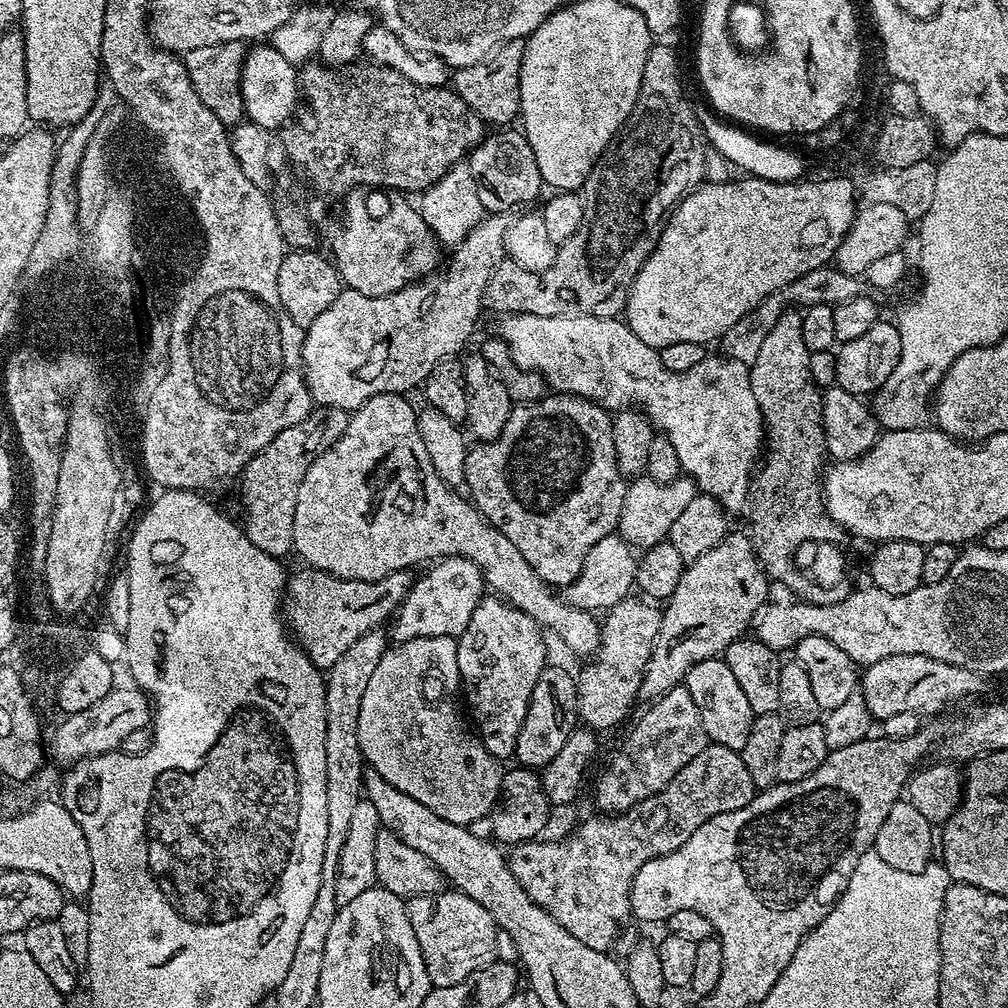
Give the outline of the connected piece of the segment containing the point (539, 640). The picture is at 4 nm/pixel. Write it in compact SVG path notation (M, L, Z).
M488 594L478 602L474 614L470 614L470 622L466 622L466 630L456 640L458 674L467 715L470 720L472 715L471 723L484 749L500 762L507 756L515 757L518 730L522 730L526 718L534 682L538 682L538 674L546 666L544 640L540 635L540 625L525 612Z

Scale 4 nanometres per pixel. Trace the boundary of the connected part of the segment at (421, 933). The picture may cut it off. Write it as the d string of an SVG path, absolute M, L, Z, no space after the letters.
M455 890L444 891L437 891L434 896L413 896L407 901L410 926L413 927L432 988L462 982L462 978L489 963L496 951L498 929L494 918L490 918L490 914L486 914L474 898Z

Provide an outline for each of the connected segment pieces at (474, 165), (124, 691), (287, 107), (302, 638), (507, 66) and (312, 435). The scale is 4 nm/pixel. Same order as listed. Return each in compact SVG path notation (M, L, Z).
M496 130L493 131L496 132L493 136L492 133L485 135L471 149L466 160L470 166L470 178L474 178L478 202L482 202L484 211L488 214L508 214L511 213L511 208L532 206L536 199L541 199L540 188L545 187L538 162L534 158L534 150L530 150L530 142L524 137L523 131L508 131L512 130Z
M113 687L110 694L106 694L106 698L102 698L102 702L94 702L94 706L90 706L87 710L78 710L78 714L67 714L63 717L64 721L56 728L56 733L52 736L52 748L50 744L50 752L57 756L60 760L68 760L67 762L75 762L78 760L86 760L90 756L101 756L104 752L115 752L123 745L128 735L134 734L134 730L142 730L149 727L154 720L154 708L144 696L145 693L139 687L120 688Z
M252 46L247 49L244 65L241 67L241 102L244 103L243 115L251 123L265 130L283 129L289 123L296 100L301 99L302 89L298 83L297 65L291 64L271 46Z
M300 566L293 576L291 573L287 577L284 585L282 619L292 639L300 645L300 649L310 658L310 662L314 662L316 668L326 670L330 666L334 666L334 662L338 662L338 658L342 658L342 654L346 654L346 650L350 650L350 646L354 646L354 642L358 642L358 638L362 638L362 634L379 629L380 623L384 619L387 621L395 613L412 589L414 583L412 575L411 571L405 570L386 574L386 578L377 580L347 580L317 568Z
M508 40L497 45L488 56L474 62L472 66L455 69L450 80L451 87L485 125L511 125L508 123L520 115L520 71L523 61L524 40Z
M313 407L305 420L282 430L270 446L258 450L258 454L250 458L240 473L240 504L244 507L242 527L246 538L250 538L262 554L284 558L287 552L293 551L294 506L298 502L298 486L302 486L302 478L306 478L306 470L310 470L314 458L321 456L338 438L342 438L349 415L341 408Z

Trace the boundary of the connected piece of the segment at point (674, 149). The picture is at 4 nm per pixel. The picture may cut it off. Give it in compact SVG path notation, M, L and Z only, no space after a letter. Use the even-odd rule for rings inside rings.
M668 42L653 43L650 54L646 54L646 70L642 70L642 86L638 90L638 102L634 102L634 110L626 118L623 126L616 131L615 138L609 142L606 150L598 158L596 165L590 170L590 174L585 178L582 189L584 217L578 226L578 230L574 230L574 234L570 234L570 238L566 243L557 247L554 266L550 266L550 270L545 272L527 272L519 268L512 260L505 258L500 261L500 265L494 270L494 274L490 274L490 282L486 282L483 303L487 307L489 304L496 311L496 314L525 312L526 314L542 314L543 316L563 316L571 310L573 313L586 316L611 316L616 318L625 311L628 303L628 291L632 289L632 283L638 274L638 270L644 264L644 259L654 250L654 246L660 237L660 231L664 228L664 221L668 219L672 209L689 192L699 188L705 179L703 170L703 148L706 145L705 136L701 131L698 118L695 117L693 101L691 99L688 100L687 94L684 93L684 84L680 81L680 60L676 57L675 50L670 45L664 43Z

